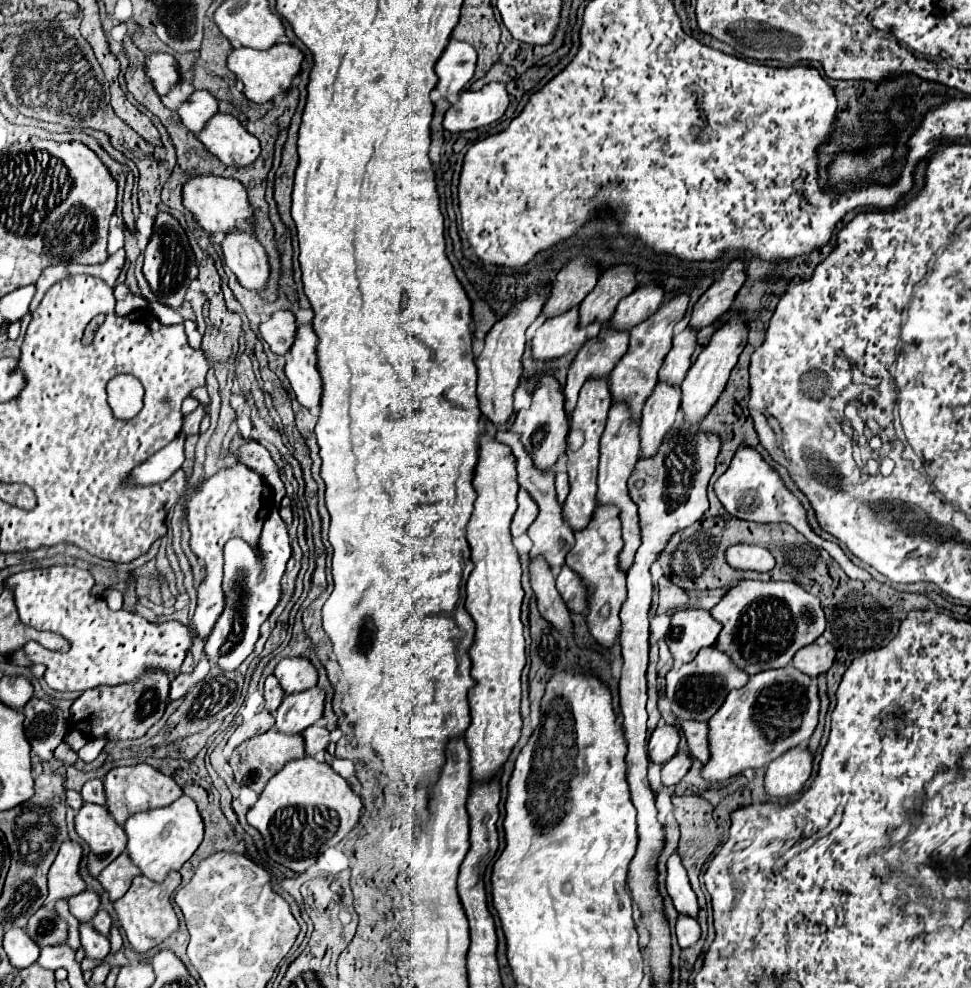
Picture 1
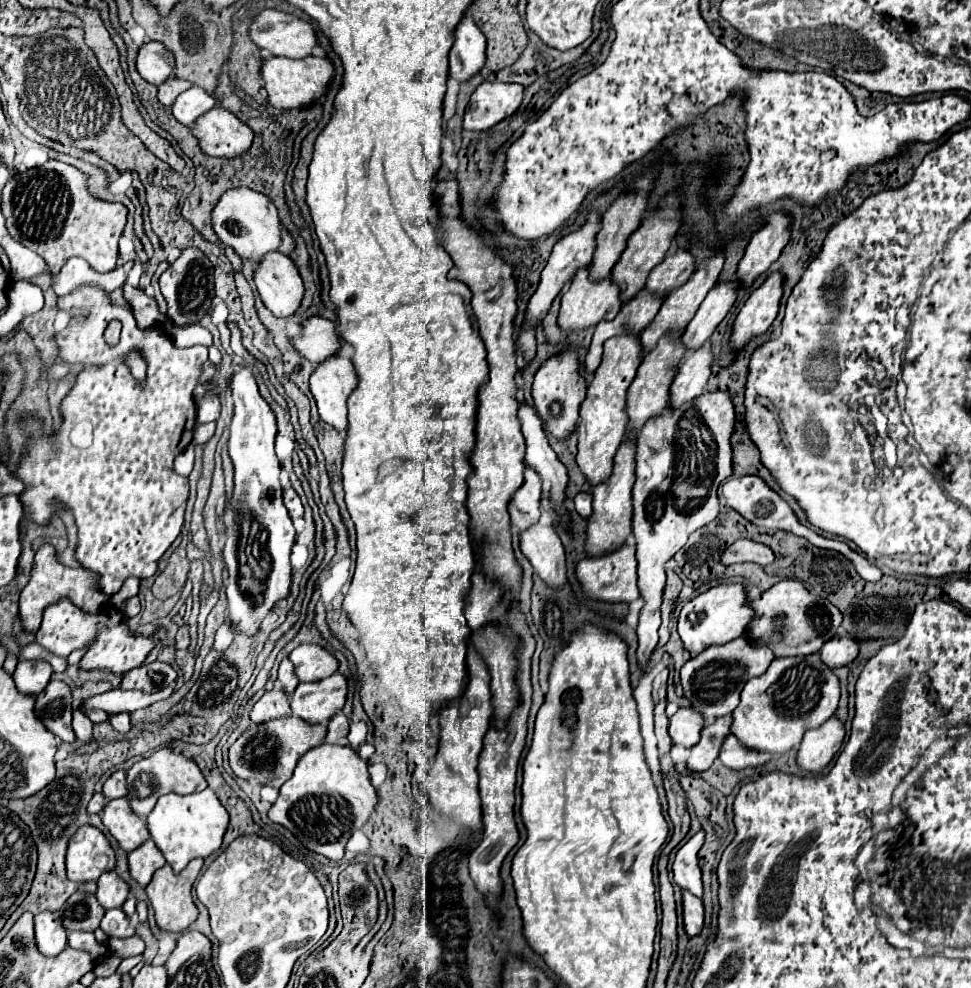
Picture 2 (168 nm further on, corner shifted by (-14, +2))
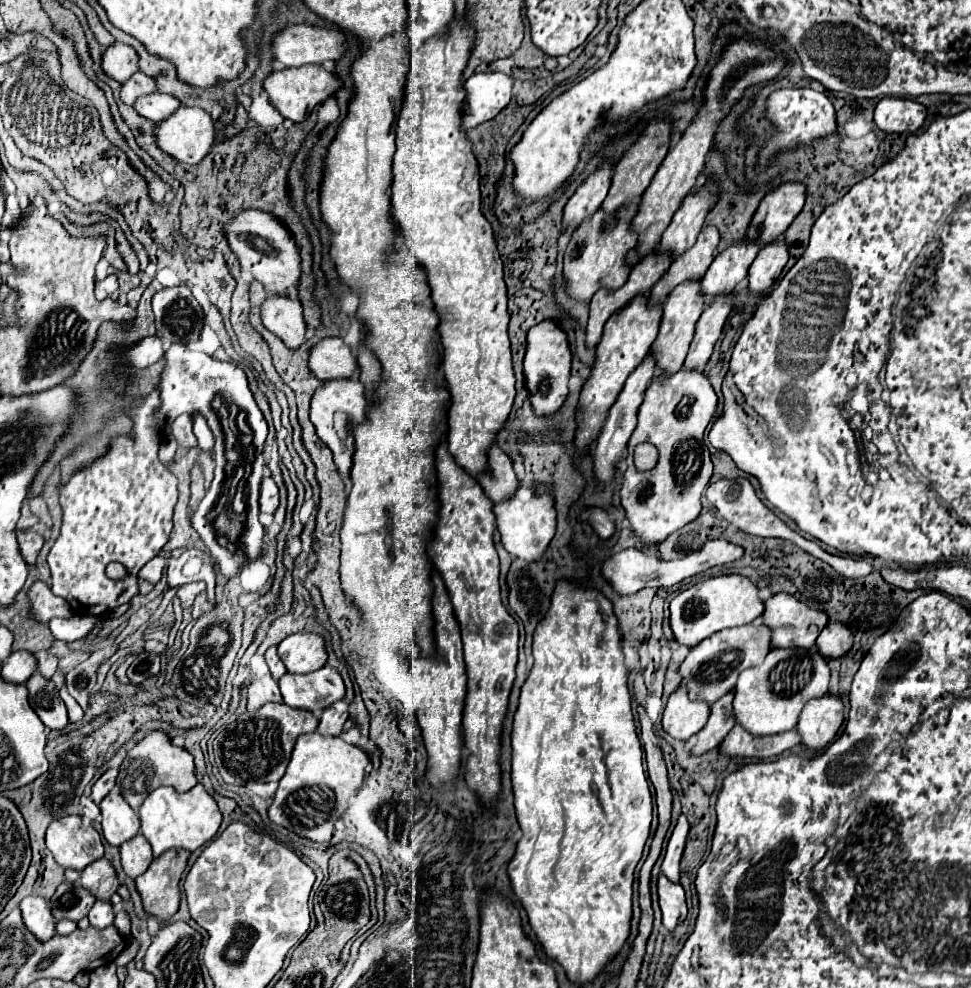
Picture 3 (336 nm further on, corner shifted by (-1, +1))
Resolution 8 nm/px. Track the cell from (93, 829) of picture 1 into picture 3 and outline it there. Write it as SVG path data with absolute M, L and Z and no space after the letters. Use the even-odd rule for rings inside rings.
M112 790L102 802L102 832L110 846L120 846L134 838L140 830L138 814L128 806L118 790Z

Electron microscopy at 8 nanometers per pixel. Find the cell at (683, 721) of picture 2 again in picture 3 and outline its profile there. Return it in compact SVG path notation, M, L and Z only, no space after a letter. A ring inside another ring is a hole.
M682 684L670 698L664 708L662 728L676 740L688 740L698 734L710 714L710 706L706 702L692 702L686 694L686 686Z

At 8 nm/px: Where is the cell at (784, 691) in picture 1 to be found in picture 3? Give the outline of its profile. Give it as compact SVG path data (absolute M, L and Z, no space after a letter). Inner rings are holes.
M772 648L762 666L744 670L738 676L734 692L734 716L752 736L774 736L794 730L802 712L812 698L822 698L830 684L830 670L816 648Z

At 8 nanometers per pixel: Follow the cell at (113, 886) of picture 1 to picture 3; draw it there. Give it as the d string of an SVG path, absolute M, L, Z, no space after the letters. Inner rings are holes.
M136 834L132 840L120 846L120 862L122 862L124 872L130 878L140 876L150 866L152 860L154 856L152 856L150 842L142 834Z

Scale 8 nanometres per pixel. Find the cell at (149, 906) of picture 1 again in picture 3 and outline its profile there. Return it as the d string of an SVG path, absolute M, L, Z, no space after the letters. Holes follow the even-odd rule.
M166 852L154 858L150 868L136 878L136 890L146 914L168 922L180 906L180 876L188 862L188 852Z

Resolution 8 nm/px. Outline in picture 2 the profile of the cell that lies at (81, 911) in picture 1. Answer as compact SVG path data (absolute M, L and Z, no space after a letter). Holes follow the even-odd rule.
M107 871L97 881L97 899L105 909L121 907L129 895L129 883L125 883L117 871Z

